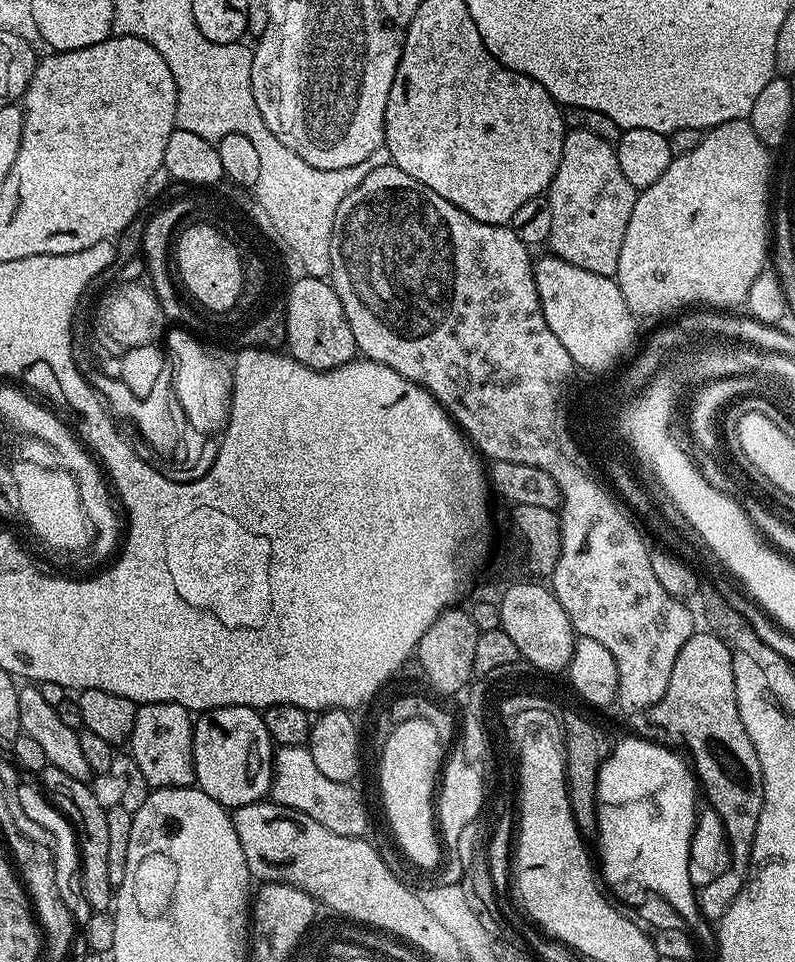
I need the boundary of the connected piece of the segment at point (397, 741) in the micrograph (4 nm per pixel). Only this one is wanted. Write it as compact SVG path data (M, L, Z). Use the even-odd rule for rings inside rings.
M417 718L413 720L404 720L391 729L388 741L384 744L384 753L380 756L380 792L382 802L390 815L394 818L396 824L396 833L398 839L404 840L404 848L410 850L413 858L420 859L420 868L430 870L440 860L440 848L442 849L442 840L438 835L437 821L434 819L434 773L436 763L442 758L440 746L442 739L438 736L438 731L432 725L428 718Z

